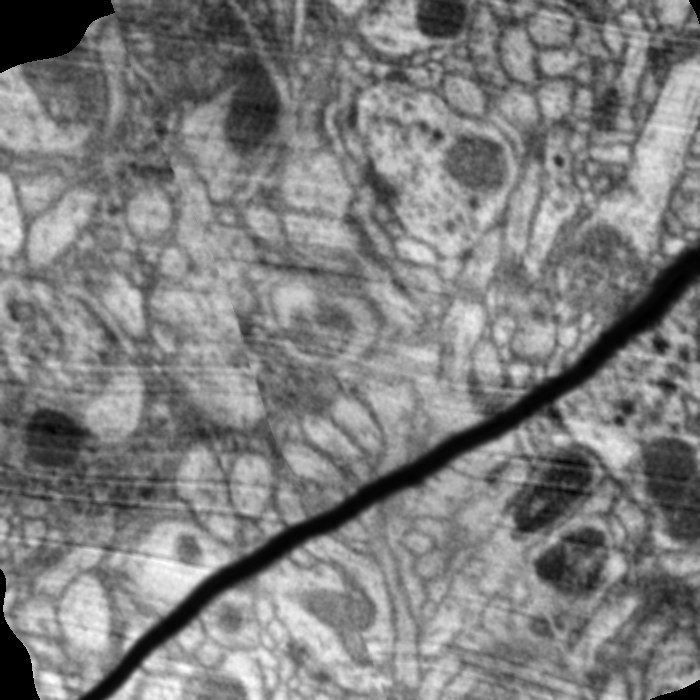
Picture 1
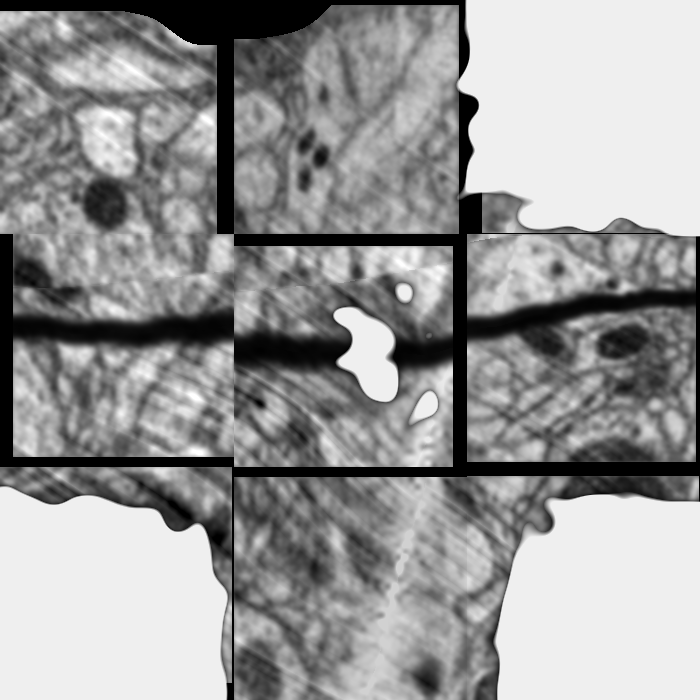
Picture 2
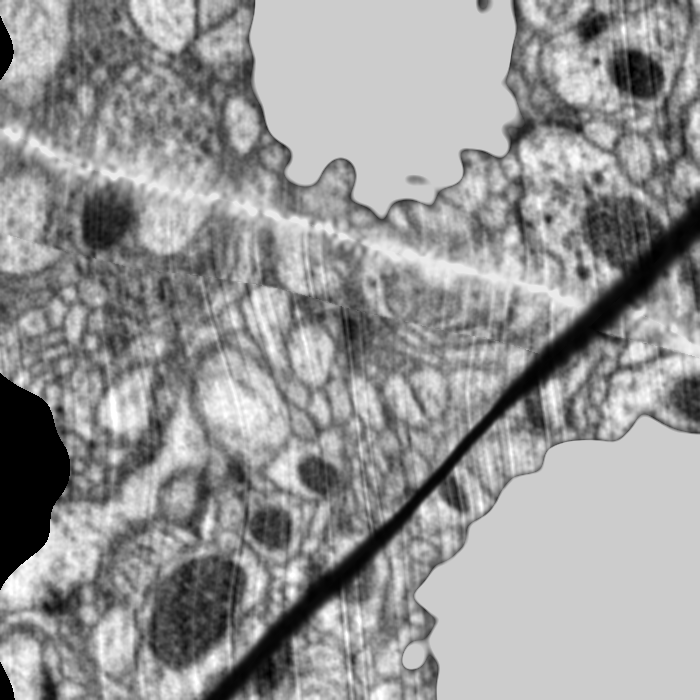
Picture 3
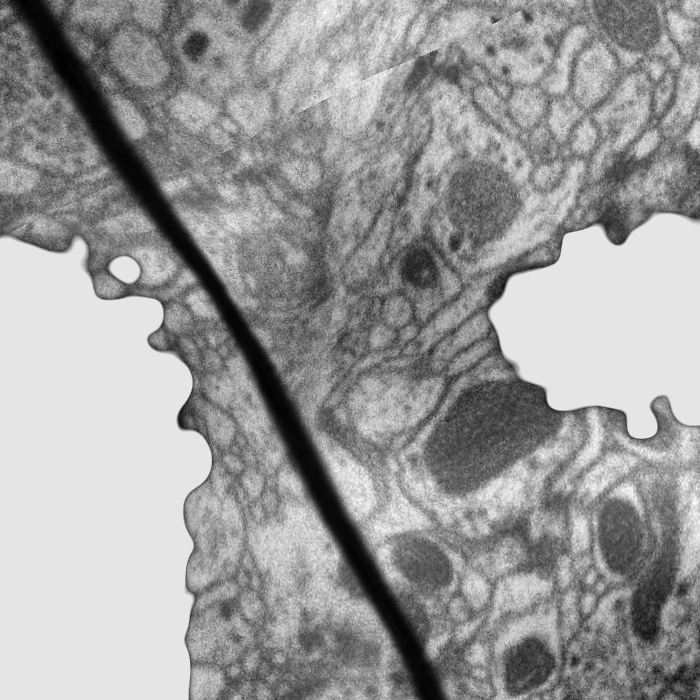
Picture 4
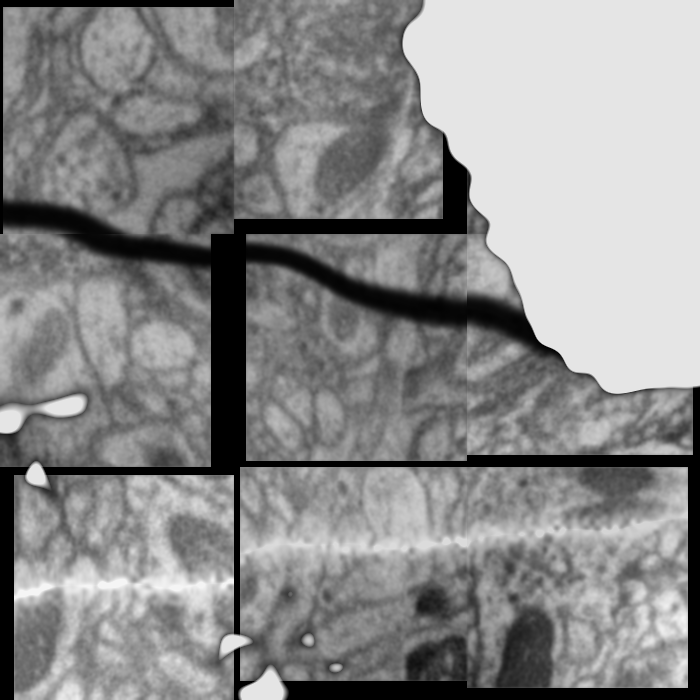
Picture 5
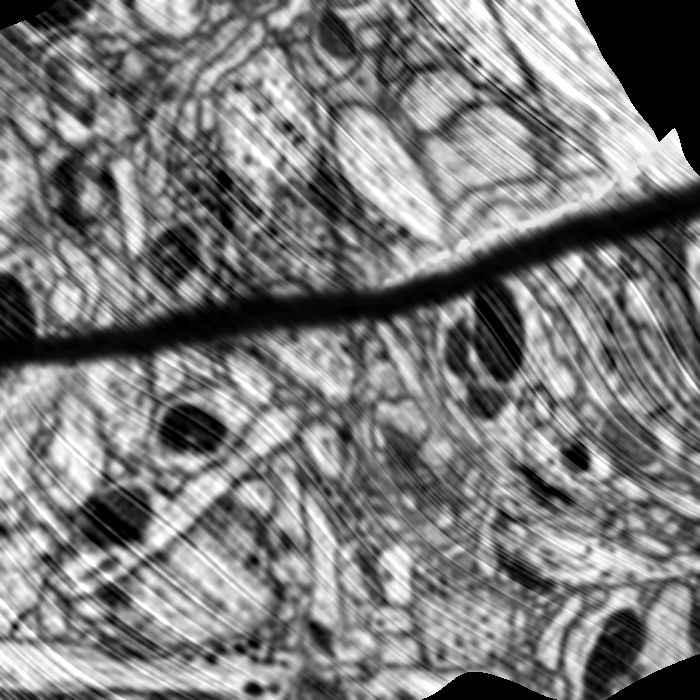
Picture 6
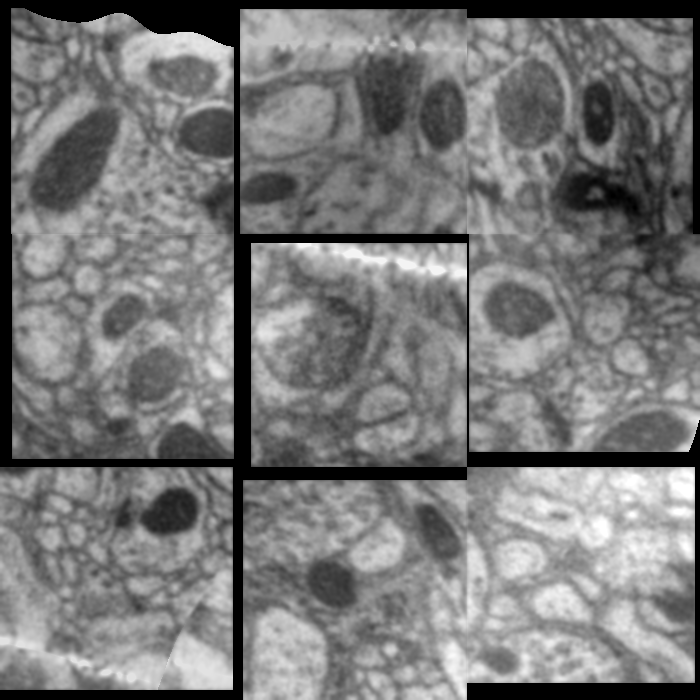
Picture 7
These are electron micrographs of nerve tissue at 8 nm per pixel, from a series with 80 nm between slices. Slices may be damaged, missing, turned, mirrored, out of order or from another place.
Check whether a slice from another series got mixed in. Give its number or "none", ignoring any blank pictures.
6

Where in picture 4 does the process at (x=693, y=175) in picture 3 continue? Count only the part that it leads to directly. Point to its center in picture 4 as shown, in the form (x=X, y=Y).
(x=563, y=114)

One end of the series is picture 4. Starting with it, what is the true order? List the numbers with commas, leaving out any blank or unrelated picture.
4, 2, 7, 3, 1, 5

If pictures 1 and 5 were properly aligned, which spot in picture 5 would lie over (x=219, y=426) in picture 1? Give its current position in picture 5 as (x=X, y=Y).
(x=167, y=280)

